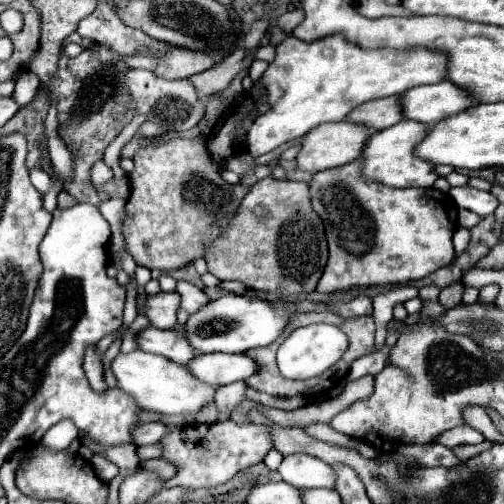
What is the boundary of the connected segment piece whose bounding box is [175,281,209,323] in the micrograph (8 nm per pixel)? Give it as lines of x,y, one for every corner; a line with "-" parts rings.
177,281
177,289
175,291
181,297
179,311
177,311
179,323
185,323
193,311
197,311
199,307
203,307
209,301
209,297
189,281

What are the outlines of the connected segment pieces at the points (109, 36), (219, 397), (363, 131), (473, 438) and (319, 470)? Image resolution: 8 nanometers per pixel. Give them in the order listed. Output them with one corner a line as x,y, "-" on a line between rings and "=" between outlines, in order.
101,3
93,15
85,17
79,27
77,27
77,33
81,37
95,37
95,41
99,45
105,45
105,47
111,47
111,51
115,51
115,55
129,67
129,69
147,69
147,71
155,71
159,77
165,77
165,79
185,79
185,77
191,77
199,71
205,71
209,69
215,61
215,57
203,49
181,49
181,47
175,47
175,45
167,45
163,41
157,41
149,35
143,35
143,31
139,29
133,29
133,27
127,27
125,23
121,23
121,19
117,17
117,13
107,5
107,3
=
243,381
219,387
219,391
215,393
215,403
217,403
219,411
223,413
223,415
221,415
221,421
225,421
225,419
227,419
227,413
245,399
245,397
243,397
245,387
247,387
247,385
245,385
=
341,121
341,123
319,125
303,137
301,151
295,159
297,167
301,171
307,171
307,173
319,173
319,171
327,171
327,169
333,169
333,167
347,165
347,163
361,157
361,149
363,149
365,139
369,139
369,129
361,127
361,125
355,125
355,123
=
463,425
463,427
455,427
455,429
449,429
449,431
441,433
435,441
437,443
443,443
447,447
457,447
457,445
465,445
465,443
477,445
477,443
485,441
485,437
479,431
475,431
473,427
=
285,455
277,471
281,473
285,483
297,489
307,489
307,487
331,489
335,483
333,469
321,459
315,459
313,455

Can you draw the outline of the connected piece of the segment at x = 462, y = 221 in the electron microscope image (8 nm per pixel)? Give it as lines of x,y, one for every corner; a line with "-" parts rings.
459,209
459,213
457,213
457,219
459,219
459,225
461,227
475,227
479,221
481,221
481,217
479,215
475,215
475,213
471,213
471,211
467,211
467,209

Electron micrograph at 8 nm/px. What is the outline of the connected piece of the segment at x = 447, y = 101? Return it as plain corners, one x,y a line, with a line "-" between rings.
451,81
407,89
399,95
399,103
405,119
413,119
425,125
437,123
441,119
447,119
449,115
455,115
475,105
475,101
471,101
471,97
467,97

